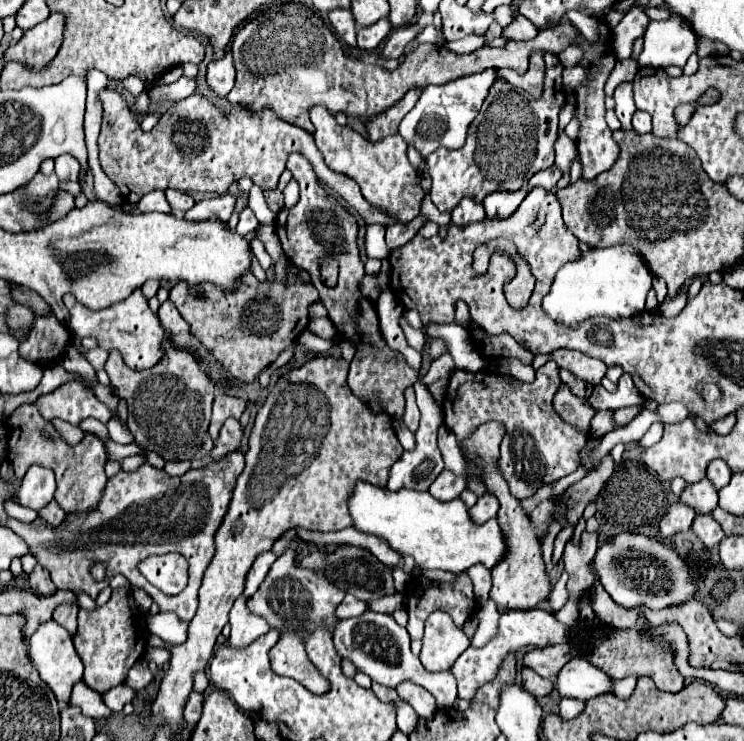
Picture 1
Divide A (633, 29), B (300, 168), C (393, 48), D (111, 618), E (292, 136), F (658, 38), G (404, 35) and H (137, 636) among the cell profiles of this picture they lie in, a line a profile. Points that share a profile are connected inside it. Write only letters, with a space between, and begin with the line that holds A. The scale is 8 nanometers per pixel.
A
B
C G
D H
E
F

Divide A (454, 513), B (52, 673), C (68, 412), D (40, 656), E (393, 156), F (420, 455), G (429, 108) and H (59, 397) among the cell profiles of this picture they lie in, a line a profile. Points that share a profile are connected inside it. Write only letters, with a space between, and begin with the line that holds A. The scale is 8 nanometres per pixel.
A
B D
C H
E
F
G

